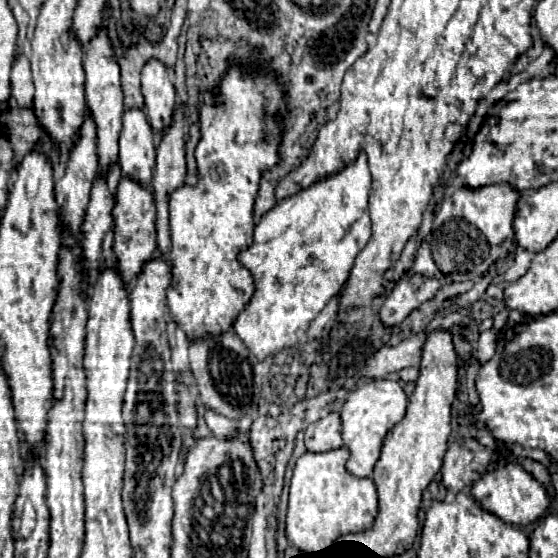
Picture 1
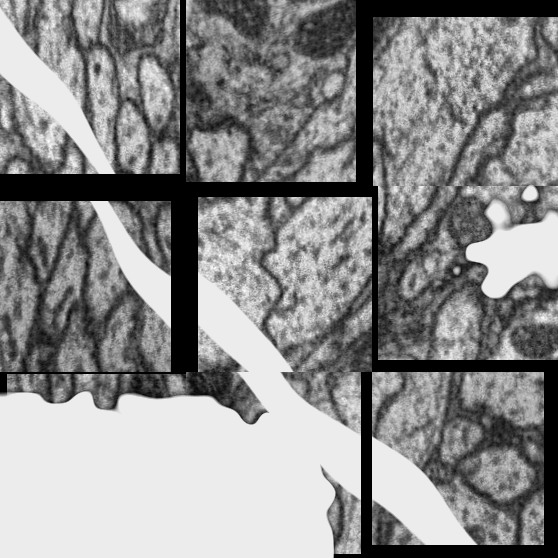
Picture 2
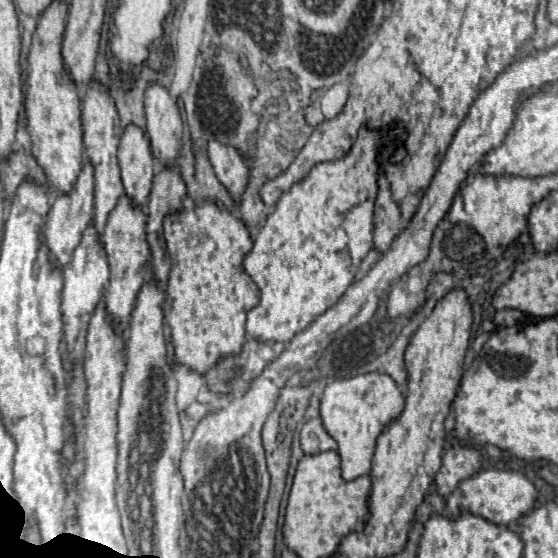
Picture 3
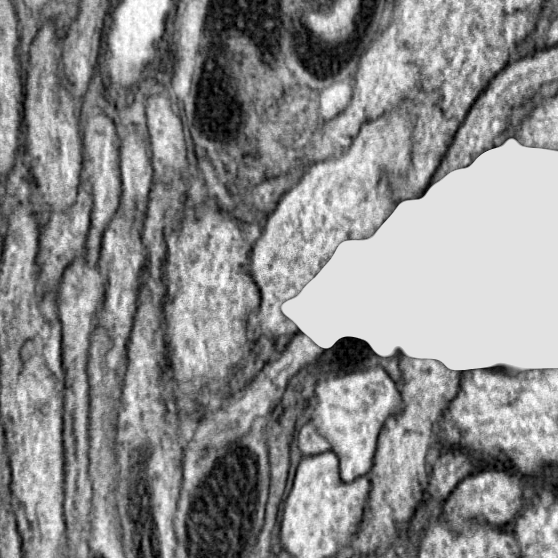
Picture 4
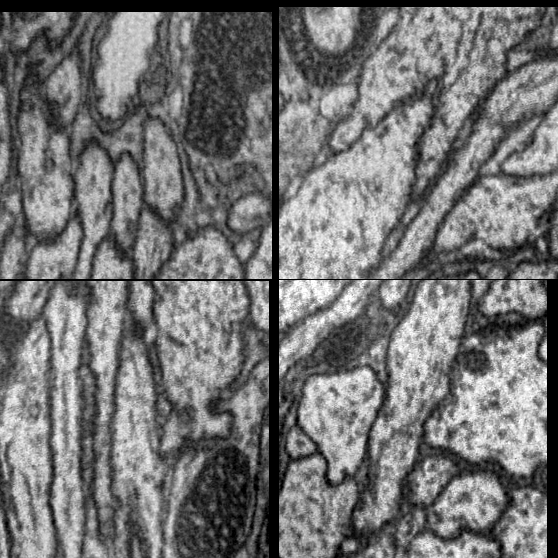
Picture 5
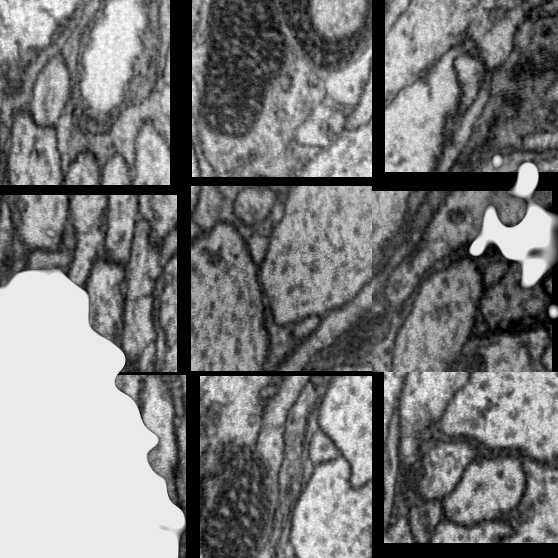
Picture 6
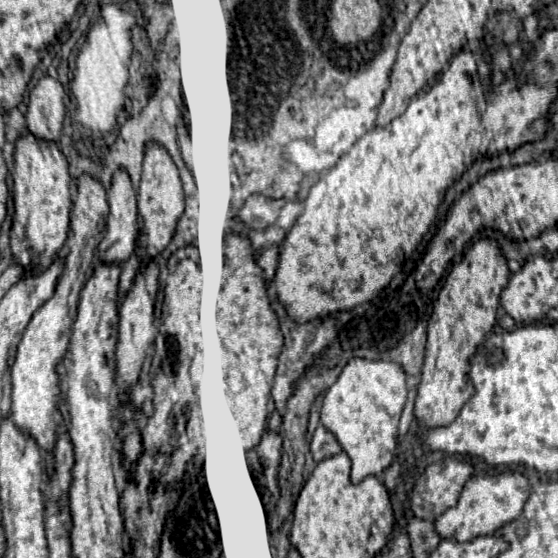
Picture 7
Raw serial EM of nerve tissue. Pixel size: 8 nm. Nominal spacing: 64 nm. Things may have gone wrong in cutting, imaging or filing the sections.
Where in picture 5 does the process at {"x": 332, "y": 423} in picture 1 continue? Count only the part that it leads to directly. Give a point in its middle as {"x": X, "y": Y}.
{"x": 299, "y": 446}

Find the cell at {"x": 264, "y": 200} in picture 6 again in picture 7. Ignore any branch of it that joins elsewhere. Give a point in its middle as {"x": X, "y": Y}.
{"x": 259, "y": 213}

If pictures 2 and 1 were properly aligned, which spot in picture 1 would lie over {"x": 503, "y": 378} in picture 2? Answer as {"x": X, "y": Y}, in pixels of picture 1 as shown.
{"x": 504, "y": 404}

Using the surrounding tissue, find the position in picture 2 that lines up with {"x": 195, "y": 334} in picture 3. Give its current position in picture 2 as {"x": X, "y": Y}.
{"x": 164, "y": 363}

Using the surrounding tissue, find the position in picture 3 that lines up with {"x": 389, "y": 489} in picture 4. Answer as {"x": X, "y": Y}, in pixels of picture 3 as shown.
{"x": 389, "y": 489}

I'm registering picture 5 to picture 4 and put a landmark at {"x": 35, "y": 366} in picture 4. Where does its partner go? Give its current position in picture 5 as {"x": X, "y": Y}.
{"x": 25, "y": 367}

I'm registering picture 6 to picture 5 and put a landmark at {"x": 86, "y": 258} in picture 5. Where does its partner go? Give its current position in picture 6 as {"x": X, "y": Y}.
{"x": 84, "y": 255}

